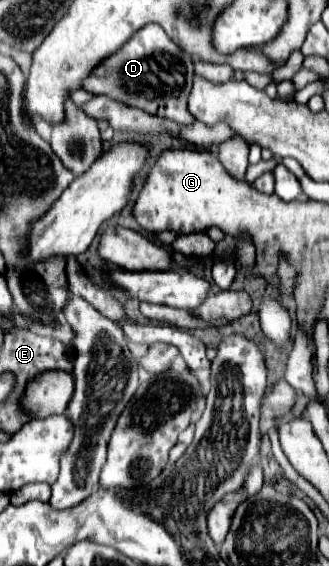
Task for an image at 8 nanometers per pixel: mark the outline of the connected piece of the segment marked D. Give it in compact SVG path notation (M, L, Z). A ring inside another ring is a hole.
M160 25L142 27L120 51L102 61L90 77L84 81L84 89L96 95L108 95L120 103L140 107L150 115L168 117L182 125L194 123L194 117L186 109L186 101L192 87L192 59L182 53L174 41L162 31Z

